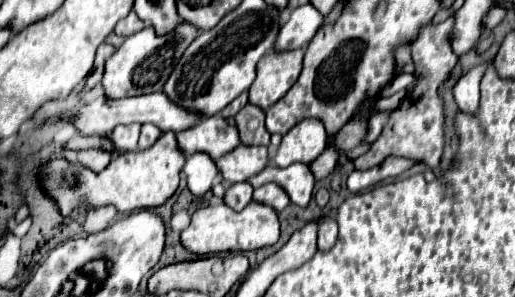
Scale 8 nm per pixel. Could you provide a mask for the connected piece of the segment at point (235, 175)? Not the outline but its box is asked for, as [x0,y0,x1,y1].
[216,144,268,184]

